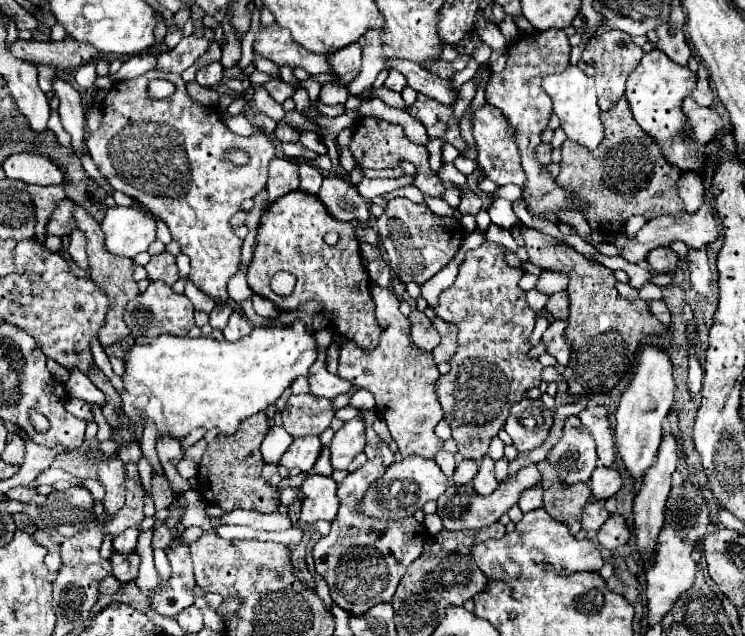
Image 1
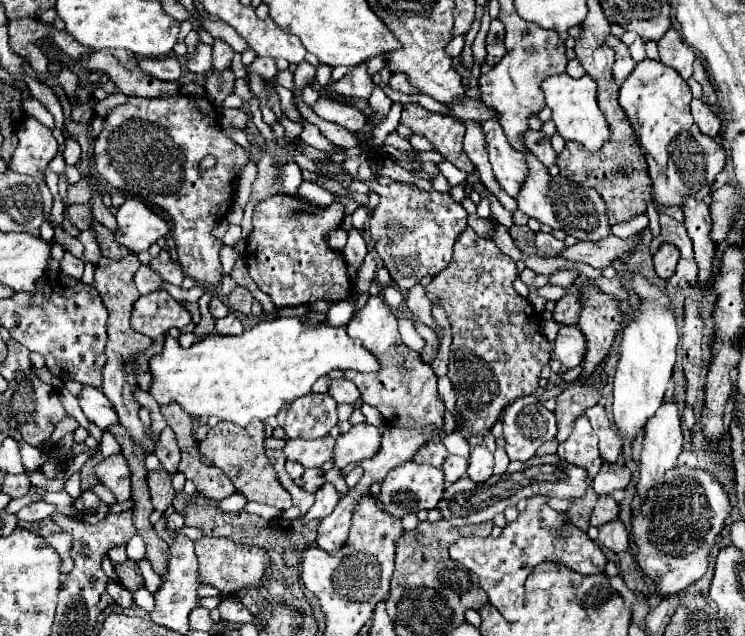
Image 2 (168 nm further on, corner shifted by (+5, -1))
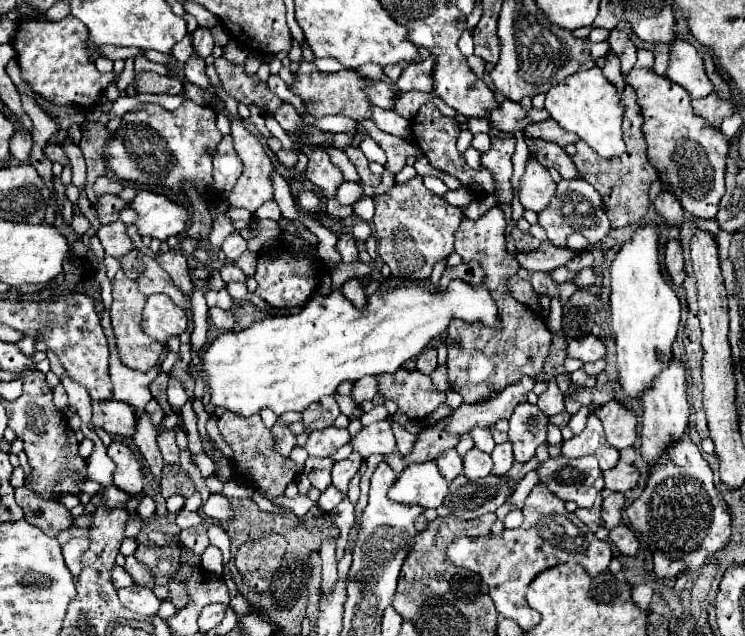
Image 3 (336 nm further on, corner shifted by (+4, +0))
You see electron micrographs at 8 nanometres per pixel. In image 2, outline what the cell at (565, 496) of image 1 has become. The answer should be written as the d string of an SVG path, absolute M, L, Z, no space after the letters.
M593 488L587 490L587 494L583 498L577 498L571 502L571 508L567 510L567 516L569 520L573 520L573 524L581 530L587 530L589 528L589 516L595 508L595 502L597 502L597 494Z

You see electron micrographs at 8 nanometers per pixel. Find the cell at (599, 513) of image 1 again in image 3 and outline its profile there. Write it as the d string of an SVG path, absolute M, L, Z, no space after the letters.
M608 493L608 495L604 497L602 511L600 511L602 527L610 529L610 527L620 525L620 517L622 517L624 503L626 503L626 499L624 499L624 495L622 495L622 493Z

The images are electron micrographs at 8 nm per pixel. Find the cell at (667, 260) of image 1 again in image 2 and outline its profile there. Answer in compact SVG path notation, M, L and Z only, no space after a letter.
M661 244L659 250L653 254L653 264L655 264L657 276L663 278L663 280L669 280L675 274L677 260L679 260L677 246L673 246L673 244Z

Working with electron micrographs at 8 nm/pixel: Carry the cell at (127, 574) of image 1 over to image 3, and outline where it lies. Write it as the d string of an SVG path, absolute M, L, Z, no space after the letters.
M126 557L124 569L132 575L132 579L134 579L134 583L136 583L136 585L150 587L150 589L154 587L154 577L152 577L152 573L150 573L142 563L138 563L134 557Z

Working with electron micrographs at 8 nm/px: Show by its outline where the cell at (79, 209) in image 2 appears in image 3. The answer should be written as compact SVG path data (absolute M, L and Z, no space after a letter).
M102 195L98 197L98 201L94 203L94 209L96 209L96 217L98 221L104 225L104 223L112 223L112 221L118 221L118 211L126 207L126 203L122 199L118 199L116 195Z

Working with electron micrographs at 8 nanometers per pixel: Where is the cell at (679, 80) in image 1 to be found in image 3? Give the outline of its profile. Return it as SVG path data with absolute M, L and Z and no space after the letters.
M632 69L626 75L626 83L636 93L644 119L642 133L648 145L648 161L658 171L662 189L676 195L686 213L714 219L720 197L724 195L728 141L724 141L720 129L710 127L692 113L690 95L686 95L686 89L670 77L658 75L652 69Z

